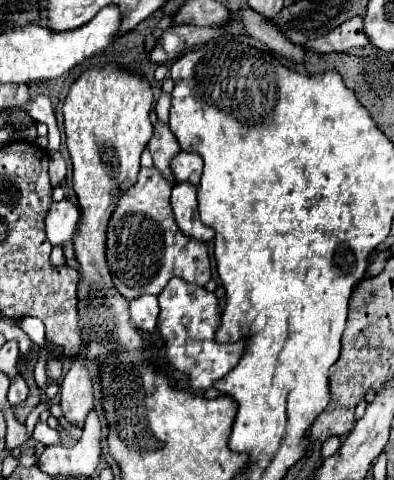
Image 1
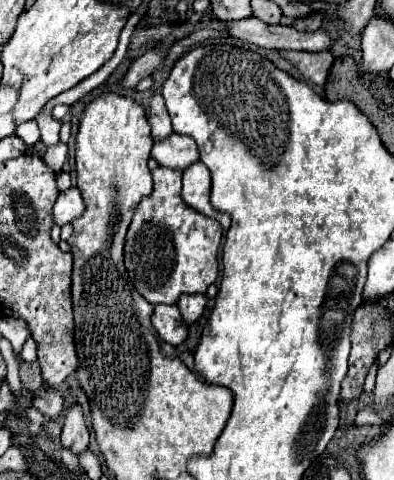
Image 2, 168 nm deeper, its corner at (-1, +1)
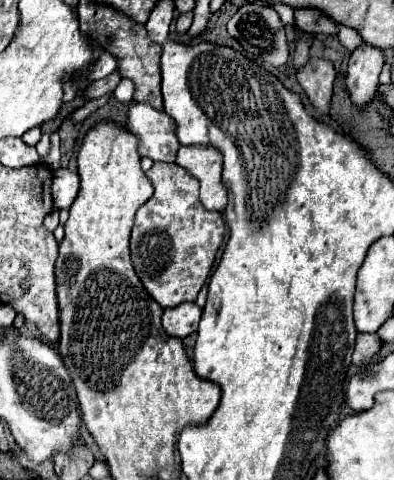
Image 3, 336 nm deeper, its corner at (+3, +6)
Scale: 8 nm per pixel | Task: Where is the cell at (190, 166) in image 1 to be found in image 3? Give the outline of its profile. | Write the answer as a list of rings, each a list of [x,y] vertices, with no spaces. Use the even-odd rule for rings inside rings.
[[[132,103],[126,115],[126,129],[140,141],[140,157],[150,157],[152,161],[164,163],[176,159],[180,143],[174,133],[174,121],[164,111],[156,111],[146,103]]]

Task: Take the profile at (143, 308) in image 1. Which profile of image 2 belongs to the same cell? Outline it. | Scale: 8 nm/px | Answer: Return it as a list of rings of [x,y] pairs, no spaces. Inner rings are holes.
[[[166,304],[154,306],[152,326],[156,328],[156,332],[160,334],[162,340],[166,340],[168,344],[174,344],[174,346],[184,342],[184,338],[188,334],[188,326],[182,322],[178,306],[166,306]]]

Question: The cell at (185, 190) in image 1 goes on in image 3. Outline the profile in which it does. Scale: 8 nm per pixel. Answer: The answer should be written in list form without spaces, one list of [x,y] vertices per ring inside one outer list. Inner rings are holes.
[[[186,145],[180,147],[176,163],[200,181],[200,201],[210,211],[224,211],[228,193],[222,185],[222,153],[214,147]]]

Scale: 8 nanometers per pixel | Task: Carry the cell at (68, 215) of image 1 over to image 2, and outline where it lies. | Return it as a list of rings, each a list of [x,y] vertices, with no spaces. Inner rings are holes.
[[[76,186],[58,194],[58,200],[54,204],[54,222],[58,226],[64,226],[64,224],[76,220],[82,212],[84,212],[84,202],[82,202],[80,190]]]

